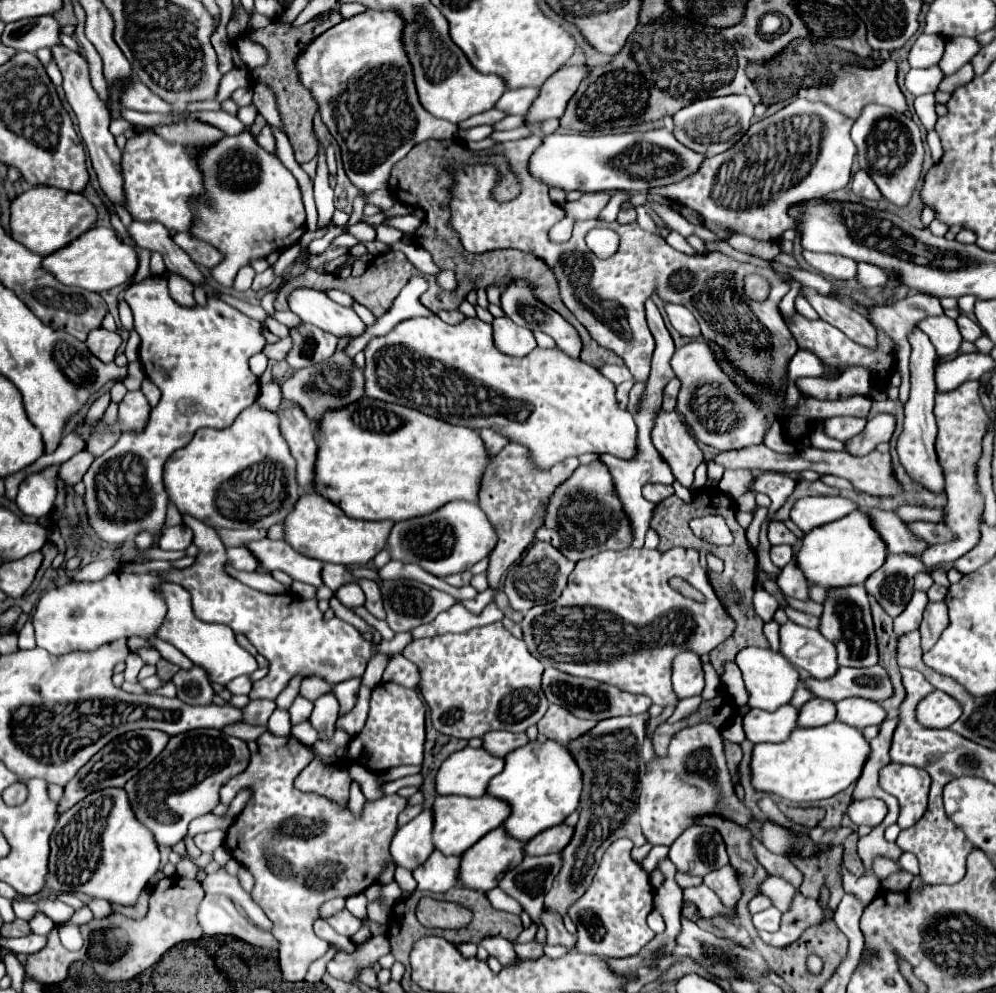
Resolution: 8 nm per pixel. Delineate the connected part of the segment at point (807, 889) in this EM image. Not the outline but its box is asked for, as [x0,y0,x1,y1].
[791,845,845,909]

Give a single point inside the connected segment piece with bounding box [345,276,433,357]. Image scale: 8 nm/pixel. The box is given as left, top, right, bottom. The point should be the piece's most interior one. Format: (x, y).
(407, 305)

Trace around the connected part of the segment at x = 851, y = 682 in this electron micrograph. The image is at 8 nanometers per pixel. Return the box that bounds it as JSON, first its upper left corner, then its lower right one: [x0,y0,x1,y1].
[805,667,893,701]

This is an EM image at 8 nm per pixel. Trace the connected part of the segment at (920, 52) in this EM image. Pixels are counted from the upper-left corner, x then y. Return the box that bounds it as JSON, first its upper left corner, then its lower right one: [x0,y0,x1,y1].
[909,35,945,67]

